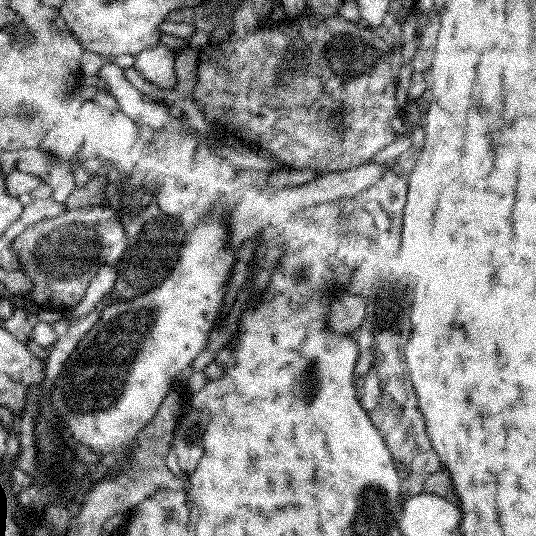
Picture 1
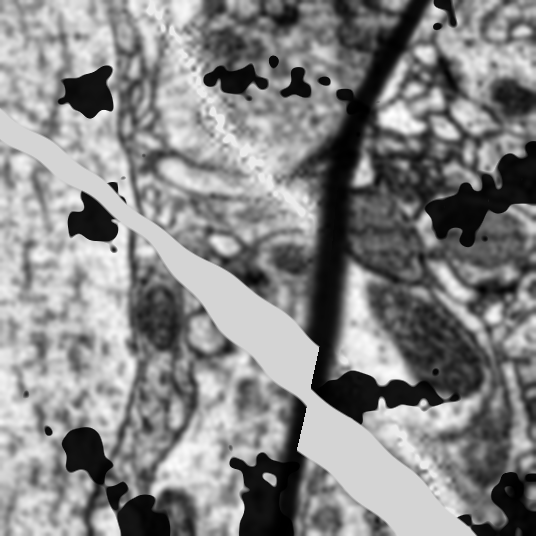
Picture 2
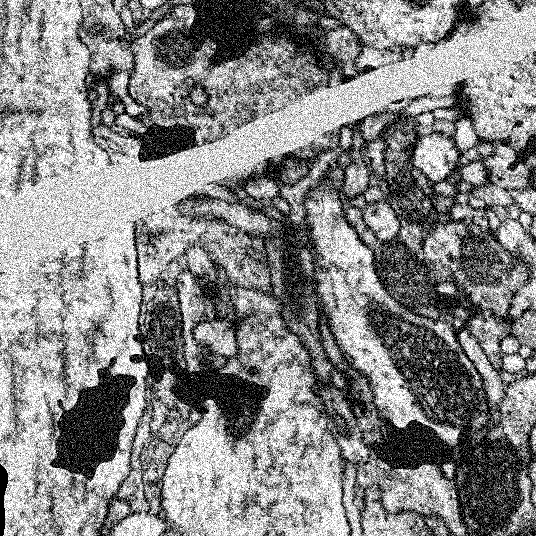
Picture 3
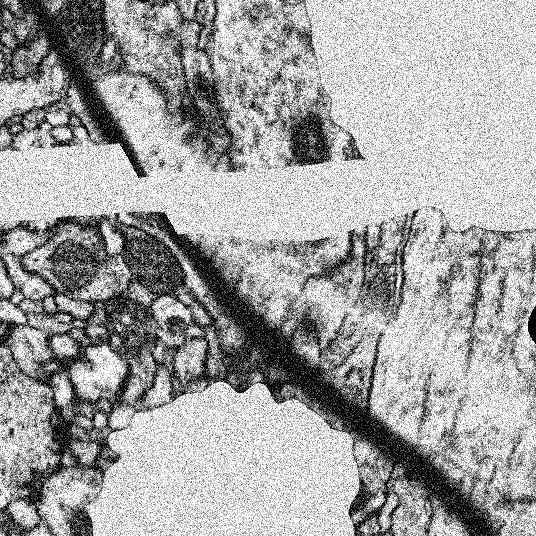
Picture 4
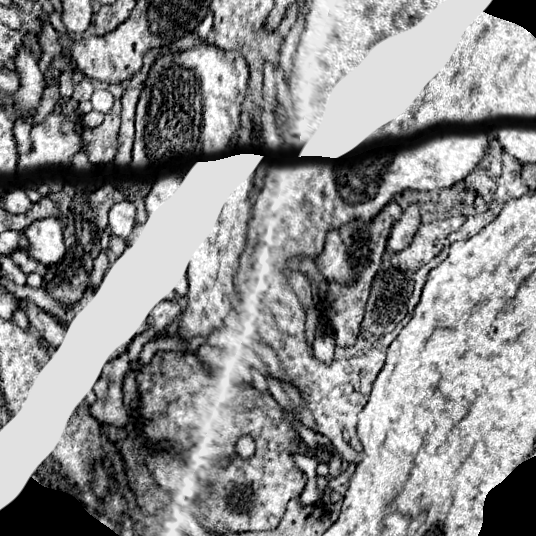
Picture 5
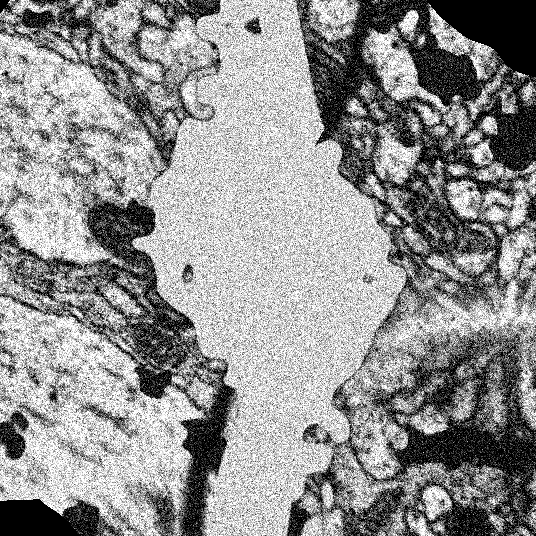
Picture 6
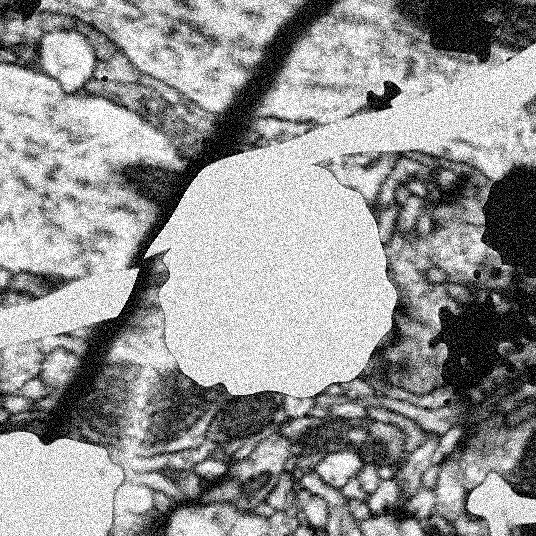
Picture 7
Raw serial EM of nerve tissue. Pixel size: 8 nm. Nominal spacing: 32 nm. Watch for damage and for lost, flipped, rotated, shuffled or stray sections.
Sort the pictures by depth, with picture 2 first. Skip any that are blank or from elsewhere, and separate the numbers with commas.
2, 1, 4, 3, 5, 7, 6

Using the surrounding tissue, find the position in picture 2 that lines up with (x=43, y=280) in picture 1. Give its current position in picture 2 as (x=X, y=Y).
(x=503, y=261)

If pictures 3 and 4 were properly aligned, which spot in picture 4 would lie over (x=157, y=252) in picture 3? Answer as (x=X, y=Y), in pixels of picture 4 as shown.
(x=349, y=375)

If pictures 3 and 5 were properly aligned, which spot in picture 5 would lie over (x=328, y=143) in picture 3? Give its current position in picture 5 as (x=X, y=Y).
(x=166, y=357)

